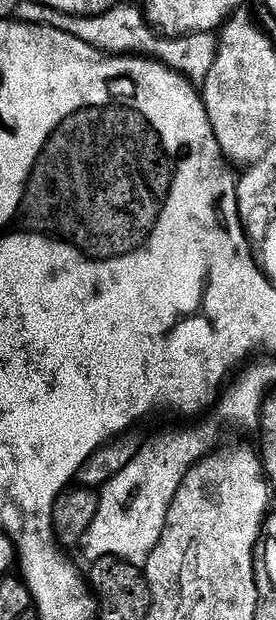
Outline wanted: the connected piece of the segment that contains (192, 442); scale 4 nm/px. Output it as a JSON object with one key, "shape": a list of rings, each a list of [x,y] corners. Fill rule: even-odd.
{"shape":[[[208,422],[197,430],[168,434],[161,442],[137,454],[136,458],[114,480],[103,487],[99,510],[85,532],[82,549],[89,563],[102,558],[118,558],[131,566],[143,567],[160,542],[168,513],[178,488],[196,463],[203,461],[217,449],[216,426]]]}

